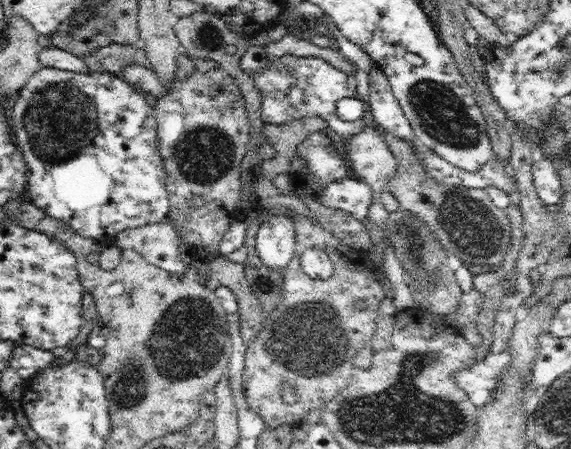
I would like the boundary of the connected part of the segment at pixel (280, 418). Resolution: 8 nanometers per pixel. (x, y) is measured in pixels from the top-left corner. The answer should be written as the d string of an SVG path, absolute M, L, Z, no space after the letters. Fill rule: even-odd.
M300 198L307 204L316 222L303 215L296 217L288 215L288 218L292 218L292 222L294 222L296 243L294 261L291 261L282 271L284 276L283 301L265 316L264 325L254 341L251 341L247 347L245 356L242 383L244 398L246 398L246 404L249 405L250 410L264 421L266 429L288 425L297 430L312 409L320 409L327 401L345 389L354 369L352 365L354 357L359 350L371 346L380 302L385 298L382 284L375 280L378 268L368 252L373 245L362 221L356 219L348 211L322 205L321 201L316 198ZM310 247L320 247L329 254L333 261L332 277L328 277L327 280L316 279L310 277L301 268L298 259L302 252ZM283 385L295 388L298 395L295 403L286 404L282 400Z

